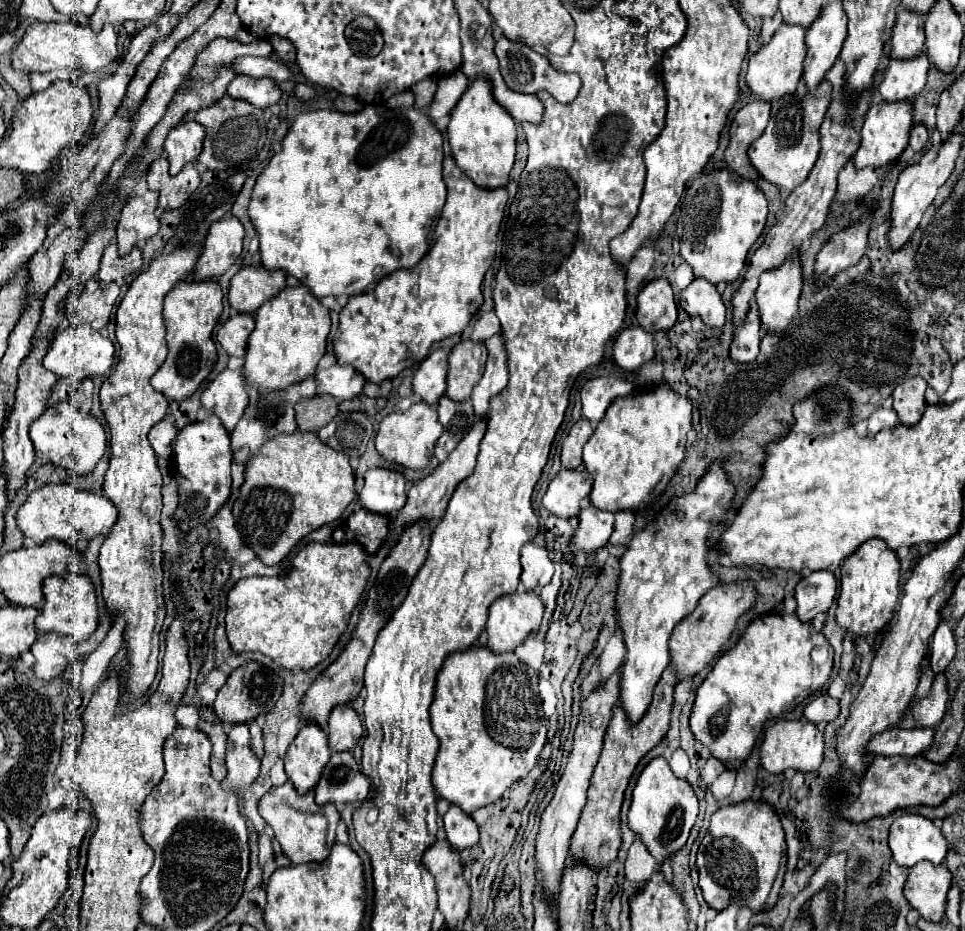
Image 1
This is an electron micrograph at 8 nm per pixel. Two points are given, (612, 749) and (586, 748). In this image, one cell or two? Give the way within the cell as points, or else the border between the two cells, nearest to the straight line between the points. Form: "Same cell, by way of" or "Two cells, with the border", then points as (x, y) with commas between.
Two cells, with the border (577, 827), (578, 819), (580, 819), (586, 804), (590, 779), (601, 755), (608, 725), (612, 720), (613, 708), (619, 702)

